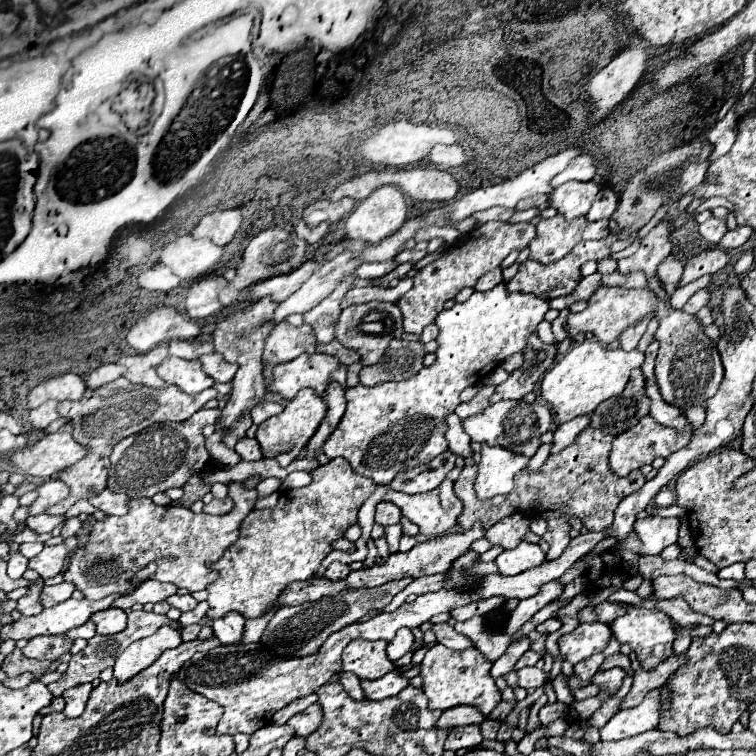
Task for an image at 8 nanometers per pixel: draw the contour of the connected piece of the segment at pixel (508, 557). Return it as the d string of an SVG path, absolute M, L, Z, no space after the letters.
M521 542L513 550L503 550L495 558L495 566L499 574L505 574L505 576L525 572L529 568L539 566L541 562L545 562L545 552L537 544L529 544L529 542Z

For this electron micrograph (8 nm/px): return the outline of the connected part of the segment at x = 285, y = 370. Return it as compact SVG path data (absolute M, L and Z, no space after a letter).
M301 354L291 362L273 366L267 392L279 394L287 402L303 388L311 388L317 396L323 396L327 380L331 380L335 368L339 368L339 362L329 354Z

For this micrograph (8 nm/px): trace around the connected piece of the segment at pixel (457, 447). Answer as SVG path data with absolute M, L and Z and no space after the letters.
M449 414L447 416L447 442L449 442L449 450L459 454L459 456L467 456L471 454L471 438L463 432L463 426L461 426L461 418L457 414Z

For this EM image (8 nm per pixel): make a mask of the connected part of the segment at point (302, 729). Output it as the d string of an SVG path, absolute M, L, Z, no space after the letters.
M313 704L313 706L309 706L305 712L293 716L287 724L289 724L291 728L295 728L297 736L307 738L309 734L313 734L313 732L319 728L321 720L323 720L323 710L321 710L319 704Z

